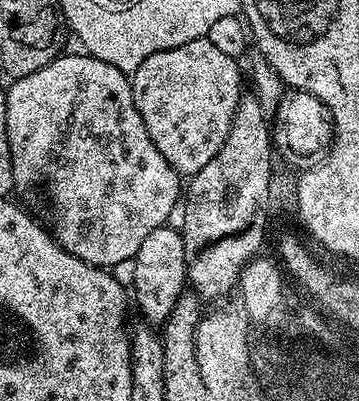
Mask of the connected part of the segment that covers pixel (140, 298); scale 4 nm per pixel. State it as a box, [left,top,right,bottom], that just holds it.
[131,226,187,326]

